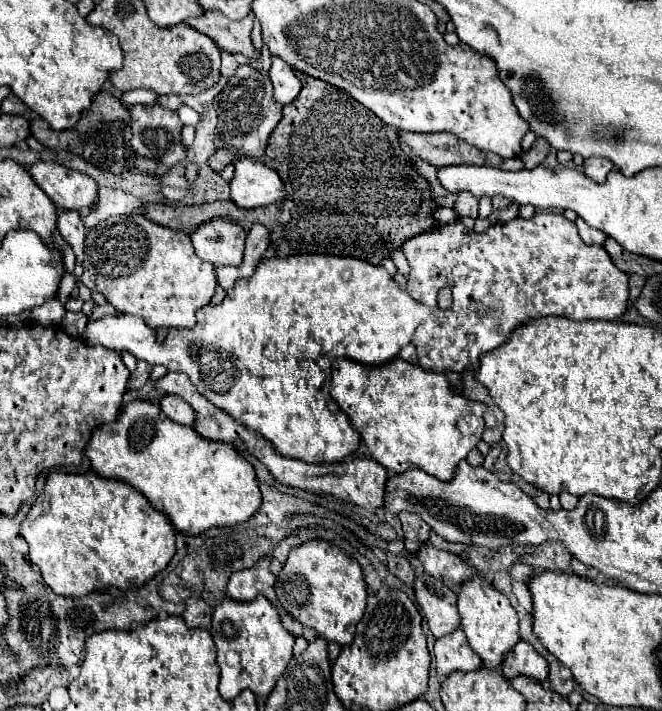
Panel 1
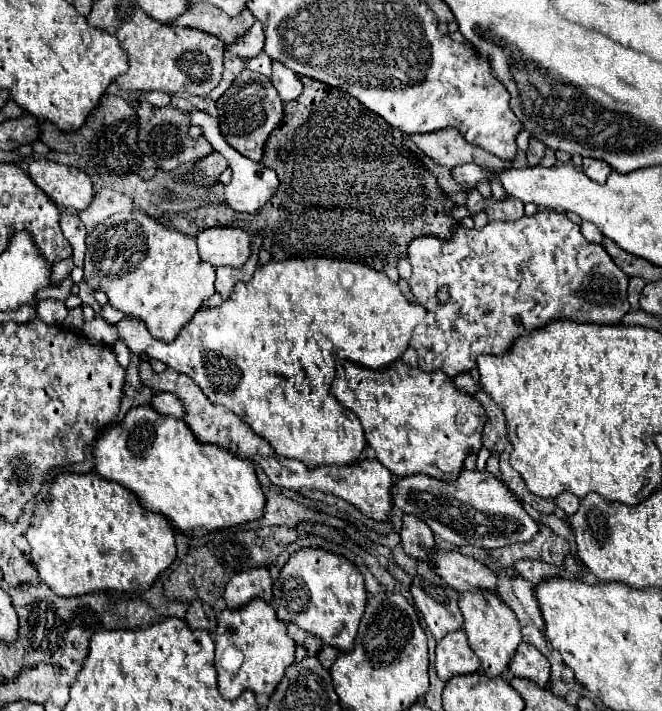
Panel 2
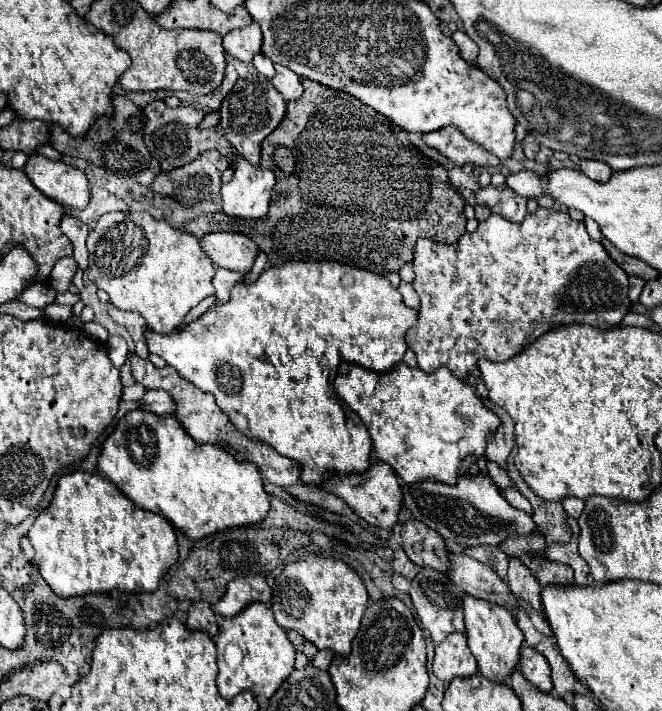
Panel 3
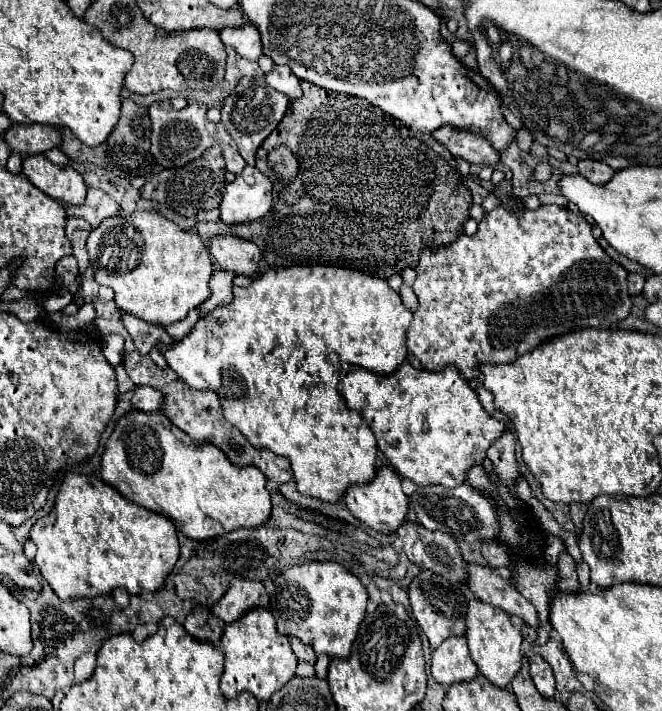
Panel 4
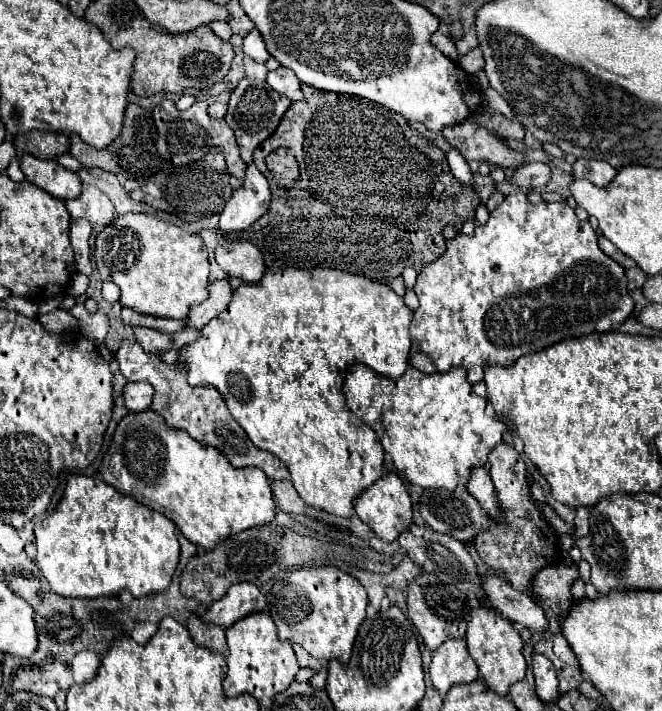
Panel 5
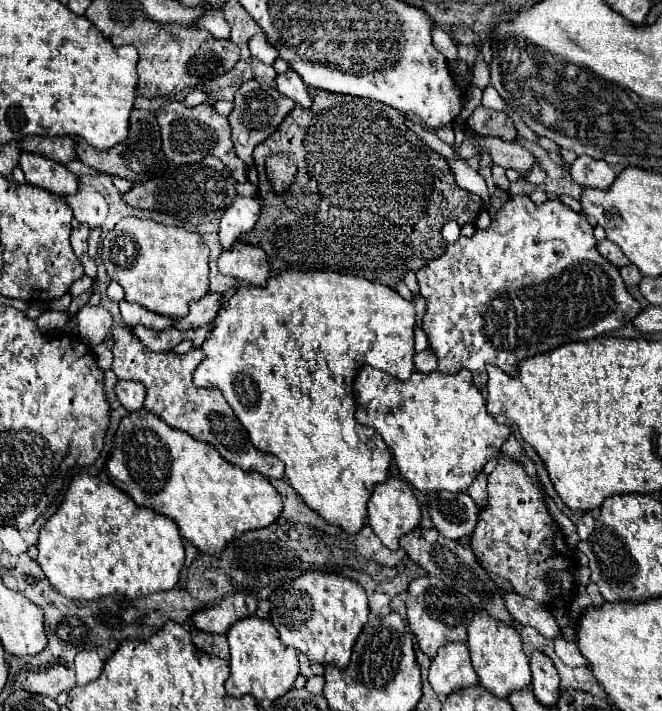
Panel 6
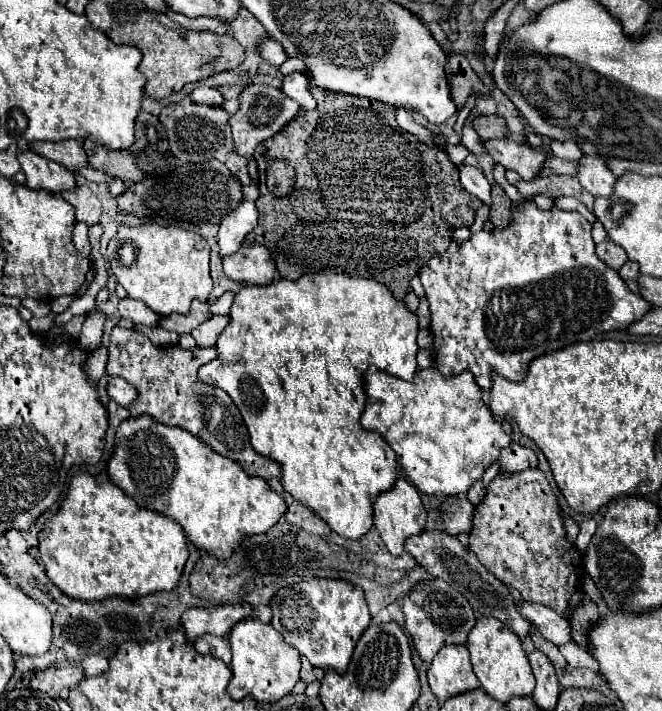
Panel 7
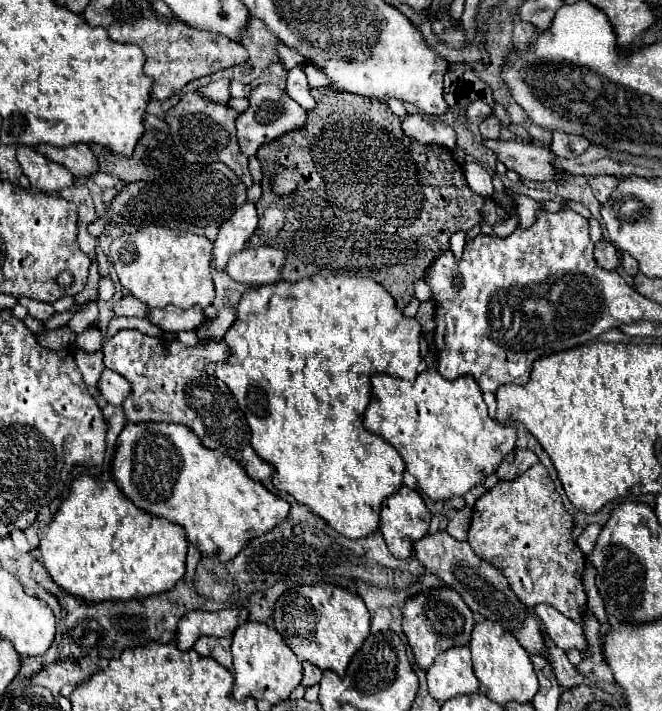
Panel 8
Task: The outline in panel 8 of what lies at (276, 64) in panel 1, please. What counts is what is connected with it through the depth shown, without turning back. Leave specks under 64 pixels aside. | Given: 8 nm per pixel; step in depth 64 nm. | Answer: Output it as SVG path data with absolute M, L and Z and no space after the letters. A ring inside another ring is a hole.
M300 68L288 70L288 80L286 80L286 94L296 100L302 108L312 110L314 108L314 98L310 94L310 86L306 80L306 74Z

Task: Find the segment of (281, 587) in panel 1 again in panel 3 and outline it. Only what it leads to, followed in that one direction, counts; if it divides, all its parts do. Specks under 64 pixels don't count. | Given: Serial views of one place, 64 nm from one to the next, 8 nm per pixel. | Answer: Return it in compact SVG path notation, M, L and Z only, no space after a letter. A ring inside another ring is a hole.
M306 554L288 564L274 582L272 612L276 622L286 630L298 630L306 640L314 642L318 650L332 650L342 656L348 656L350 652L366 604L368 592L358 572L342 560L320 554Z

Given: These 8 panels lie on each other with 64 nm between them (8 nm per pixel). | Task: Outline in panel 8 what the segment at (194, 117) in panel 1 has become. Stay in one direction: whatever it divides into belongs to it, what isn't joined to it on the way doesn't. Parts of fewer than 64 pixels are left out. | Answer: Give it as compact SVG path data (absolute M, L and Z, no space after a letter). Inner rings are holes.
M246 202L234 212L230 220L226 220L220 226L218 238L214 240L214 266L218 270L224 270L228 258L246 246L248 238L256 230L256 224L258 224L256 208L252 202Z

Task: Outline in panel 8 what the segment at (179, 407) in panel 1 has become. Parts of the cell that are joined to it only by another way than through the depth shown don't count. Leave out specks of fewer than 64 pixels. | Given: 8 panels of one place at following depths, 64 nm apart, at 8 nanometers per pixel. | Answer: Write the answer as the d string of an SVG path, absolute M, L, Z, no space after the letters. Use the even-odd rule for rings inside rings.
M104 368L104 372L102 372L102 378L100 378L100 382L98 382L98 390L102 392L102 396L110 402L110 404L114 404L114 406L122 406L122 402L130 396L130 392L132 392L132 388L130 388L130 384L122 378L122 376L118 376L118 372L112 372L112 370L108 370L108 368Z

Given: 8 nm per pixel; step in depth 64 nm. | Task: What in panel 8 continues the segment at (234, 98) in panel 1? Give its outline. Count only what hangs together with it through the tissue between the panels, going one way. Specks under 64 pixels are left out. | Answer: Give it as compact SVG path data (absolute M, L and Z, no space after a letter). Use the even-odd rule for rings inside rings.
M260 84L256 86L250 94L248 94L248 110L242 112L238 118L236 118L236 136L238 136L238 146L240 150L246 154L246 156L254 156L256 150L266 144L266 142L272 142L276 140L278 136L290 132L290 130L296 130L296 128L302 128L304 122L306 122L306 110L296 104L284 90L280 90L278 86L274 84Z

